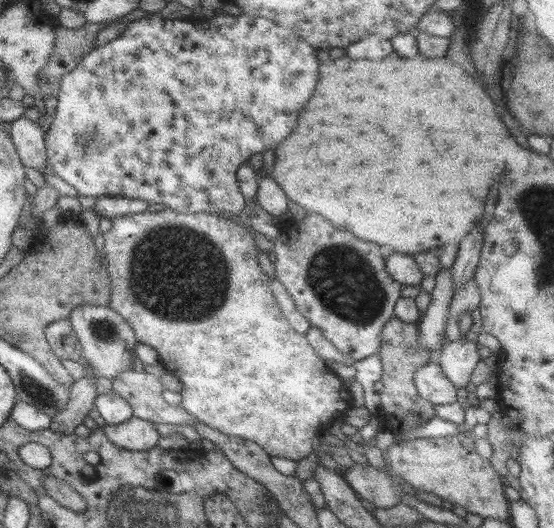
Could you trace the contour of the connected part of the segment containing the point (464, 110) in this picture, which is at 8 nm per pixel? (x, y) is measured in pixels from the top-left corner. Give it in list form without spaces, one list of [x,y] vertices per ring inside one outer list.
[[[390,53],[386,59],[374,63],[368,59],[332,59],[328,63],[320,65],[320,81],[310,97],[310,101],[304,105],[304,111],[300,115],[300,121],[296,129],[282,141],[282,145],[276,145],[274,149],[274,169],[270,176],[274,182],[282,188],[288,201],[294,201],[308,213],[320,213],[324,219],[328,219],[332,225],[338,229],[346,229],[354,233],[358,239],[370,241],[376,245],[388,245],[395,252],[414,255],[432,249],[440,248],[446,243],[459,243],[464,239],[464,235],[470,231],[470,227],[475,223],[487,220],[489,210],[484,209],[484,201],[488,195],[488,189],[494,181],[494,177],[504,169],[502,167],[502,157],[506,157],[506,147],[510,141],[508,139],[508,129],[504,127],[504,121],[500,113],[496,111],[496,105],[492,99],[484,93],[484,89],[474,83],[474,77],[464,75],[464,69],[456,67],[450,59],[446,57],[432,57],[432,59],[422,59],[420,55],[414,59],[402,59],[396,53]]]

